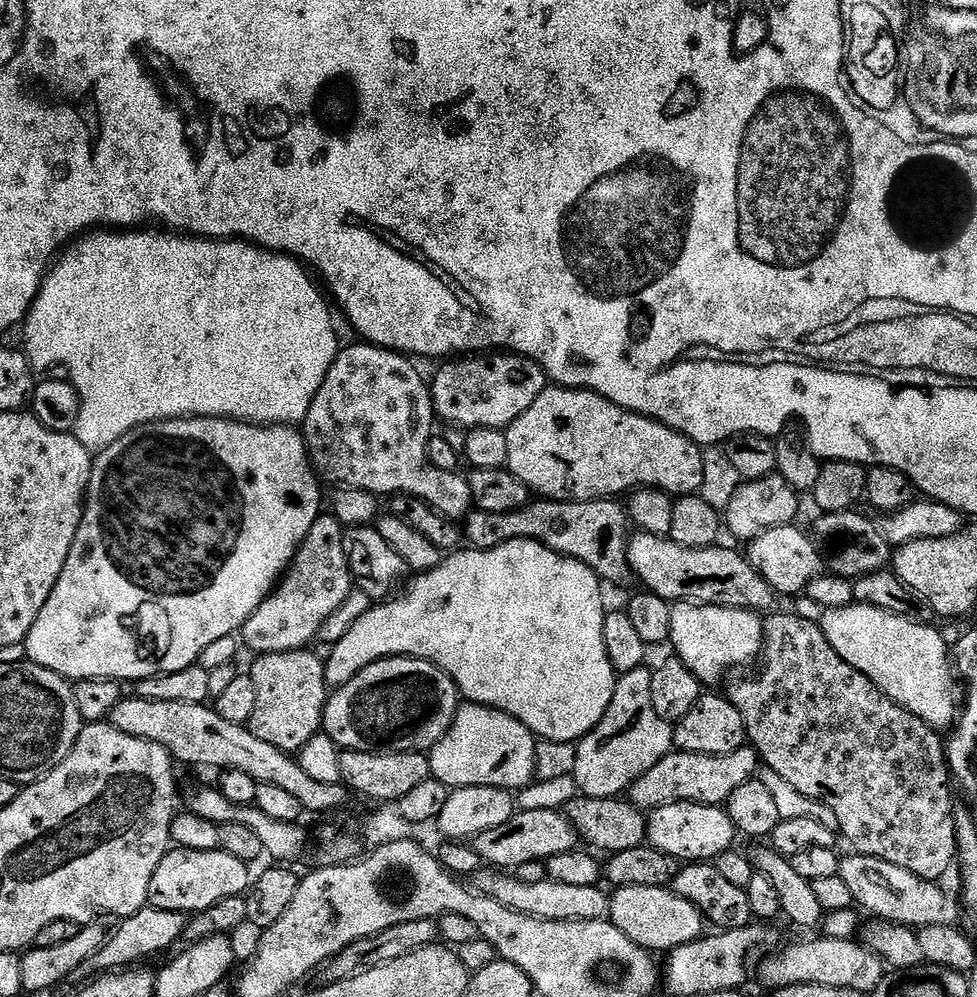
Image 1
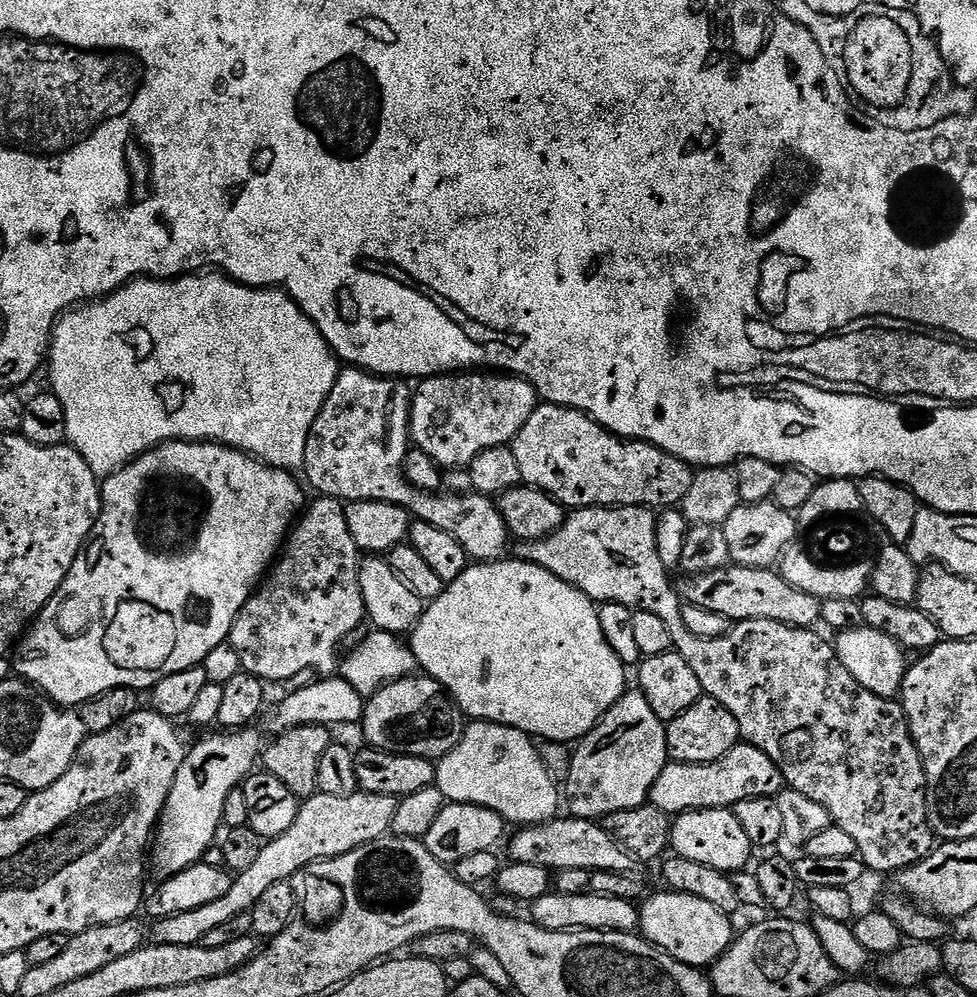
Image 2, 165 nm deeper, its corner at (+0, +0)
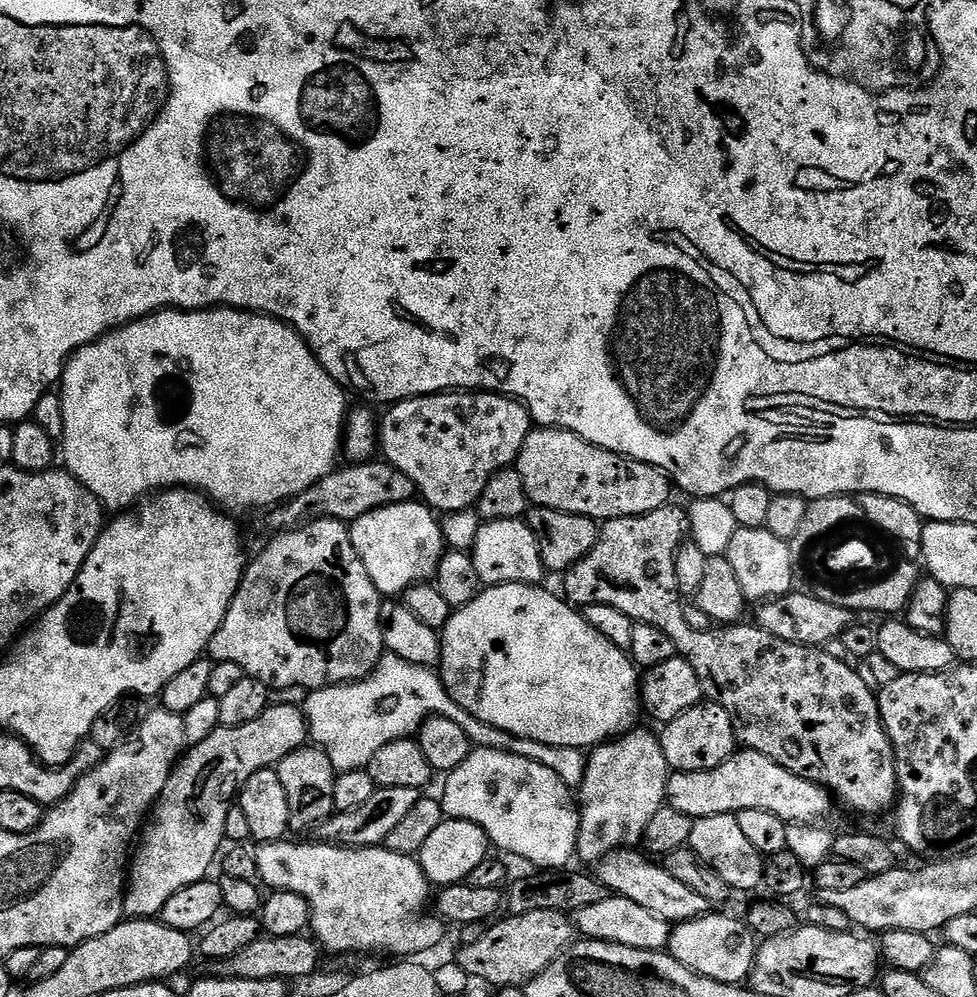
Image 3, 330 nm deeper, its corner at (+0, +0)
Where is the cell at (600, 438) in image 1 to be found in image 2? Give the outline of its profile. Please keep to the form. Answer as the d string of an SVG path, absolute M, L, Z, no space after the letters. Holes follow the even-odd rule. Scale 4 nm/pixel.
M547 402L537 403L510 447L518 458L523 483L552 496L568 510L674 508L683 505L694 475L691 464L658 446L615 436L584 412Z

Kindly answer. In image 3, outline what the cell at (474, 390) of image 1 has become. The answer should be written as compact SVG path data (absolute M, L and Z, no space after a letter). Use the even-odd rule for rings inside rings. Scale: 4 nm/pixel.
M437 392L434 396L399 400L385 412L388 413L382 416L378 424L378 448L383 459L402 470L402 474L414 482L419 499L440 514L466 511L475 506L486 482L490 482L490 478L494 478L494 474L503 468L515 465L522 442L526 442L534 427L527 407L499 392Z

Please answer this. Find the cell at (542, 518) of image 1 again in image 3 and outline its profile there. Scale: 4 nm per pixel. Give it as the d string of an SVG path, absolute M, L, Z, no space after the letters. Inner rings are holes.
M665 506L654 510L650 514L642 514L641 516L627 516L626 518L614 518L613 520L603 521L600 530L600 540L594 546L594 550L590 550L590 554L586 554L586 558L582 558L575 566L563 573L564 592L569 604L573 606L587 606L589 604L597 604L598 606L614 606L614 610L622 610L622 614L626 614L633 622L638 624L649 624L650 626L658 626L658 630L662 630L670 637L670 642L674 642L676 651L682 659L690 662L690 666L694 666L694 674L698 674L698 678L702 682L702 690L705 697L711 703L722 706L732 716L732 725L736 731L736 739L747 751L757 752L758 754L766 754L766 758L770 758L774 762L778 762L778 766L782 766L786 770L790 770L794 774L798 774L802 778L806 778L810 782L827 788L837 801L840 800L852 812L858 815L872 816L875 812L880 812L883 808L891 809L894 801L898 796L896 787L896 759L894 758L894 750L892 749L892 739L886 734L884 723L880 717L880 701L877 693L870 686L866 686L866 682L862 682L859 671L847 659L841 658L839 655L831 656L828 650L821 650L816 646L805 646L795 644L794 642L786 642L782 638L778 638L774 634L770 634L764 628L759 626L751 626L744 632L744 637L740 640L740 648L736 648L736 640L732 636L712 636L708 632L699 632L692 629L686 623L686 614L684 613L685 605L680 604L682 601L682 593L676 575L674 574L674 562L676 561L676 551L685 540L689 539L688 530L688 513L683 507L672 508L673 506Z

